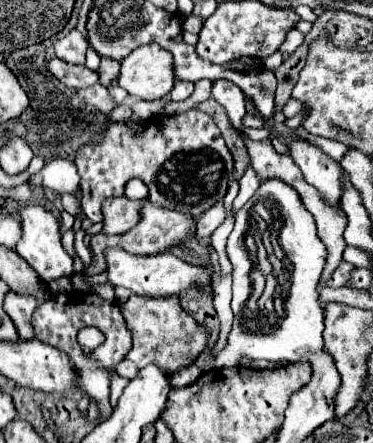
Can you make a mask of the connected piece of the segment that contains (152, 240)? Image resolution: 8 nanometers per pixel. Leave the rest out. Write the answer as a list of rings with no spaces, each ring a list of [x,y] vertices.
[[[144,201],[142,203],[142,219],[124,235],[94,235],[90,239],[90,245],[96,253],[96,259],[92,259],[90,267],[86,269],[88,273],[102,273],[106,271],[106,261],[104,261],[104,249],[106,247],[122,247],[126,249],[128,253],[146,253],[146,255],[154,255],[154,253],[162,253],[166,249],[170,249],[172,245],[178,245],[182,243],[182,239],[186,237],[192,237],[194,235],[194,223],[196,219],[194,217],[186,217],[178,211],[170,211],[170,209],[162,209],[162,207],[156,207],[152,205],[150,201]]]

